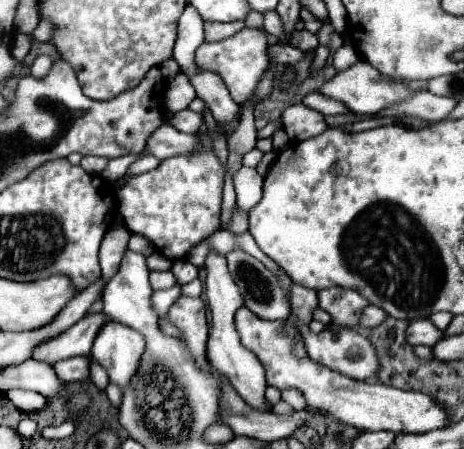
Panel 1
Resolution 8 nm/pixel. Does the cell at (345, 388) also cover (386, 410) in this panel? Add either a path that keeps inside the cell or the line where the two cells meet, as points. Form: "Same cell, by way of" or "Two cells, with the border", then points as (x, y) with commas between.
Same cell, by way of (364, 400)

